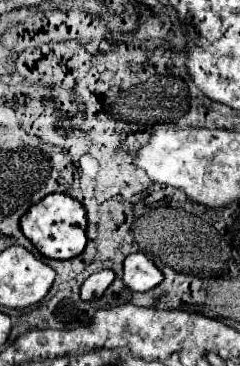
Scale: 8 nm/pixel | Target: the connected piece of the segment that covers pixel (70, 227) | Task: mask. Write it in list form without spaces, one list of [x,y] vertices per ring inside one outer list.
[[[54,193],[32,205],[28,213],[24,213],[24,217],[20,219],[20,229],[48,259],[72,259],[80,255],[86,247],[86,211],[82,203],[78,203],[70,195]]]

